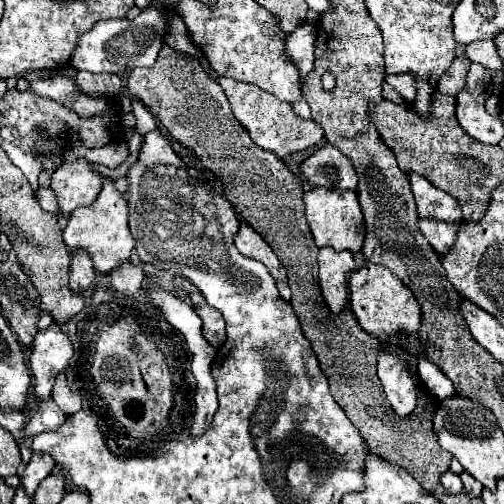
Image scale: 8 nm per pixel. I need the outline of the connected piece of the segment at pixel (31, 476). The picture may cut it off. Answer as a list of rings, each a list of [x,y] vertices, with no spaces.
[[[35,453],[29,461],[29,465],[25,467],[23,471],[23,477],[21,477],[21,483],[23,483],[23,489],[25,493],[33,495],[37,485],[53,471],[55,467],[55,461],[51,455],[45,455],[45,453]]]

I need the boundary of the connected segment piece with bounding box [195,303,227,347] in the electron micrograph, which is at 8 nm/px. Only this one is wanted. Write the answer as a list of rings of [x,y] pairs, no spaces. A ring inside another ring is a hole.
[[[207,303],[195,305],[195,311],[203,319],[203,335],[205,335],[205,339],[209,339],[209,343],[213,347],[223,345],[225,339],[227,339],[225,337],[225,321],[223,321],[223,315],[215,307],[211,307]]]

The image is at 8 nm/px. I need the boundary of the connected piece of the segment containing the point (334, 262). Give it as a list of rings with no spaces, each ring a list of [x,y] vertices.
[[[331,247],[319,249],[319,287],[325,305],[333,313],[341,313],[349,291],[347,291],[347,277],[355,271],[355,259],[351,251],[335,251]]]

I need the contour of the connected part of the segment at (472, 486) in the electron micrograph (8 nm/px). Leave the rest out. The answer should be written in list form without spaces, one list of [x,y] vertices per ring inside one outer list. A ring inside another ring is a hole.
[[[463,471],[463,473],[461,473],[461,481],[463,481],[463,487],[465,487],[465,491],[467,491],[467,493],[471,493],[471,495],[475,495],[475,497],[479,497],[479,495],[481,495],[483,485],[481,485],[475,477],[471,477],[471,475],[467,475],[467,473]]]

